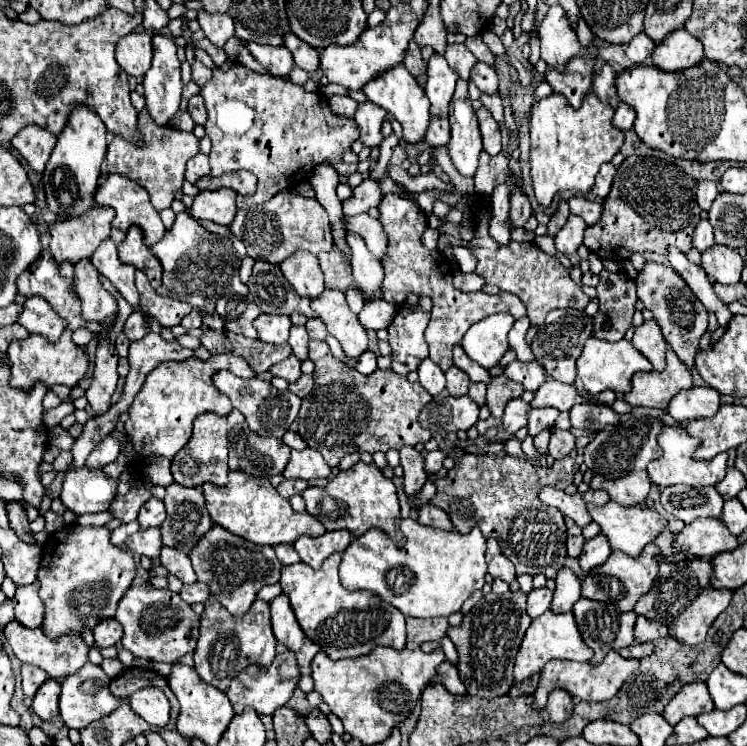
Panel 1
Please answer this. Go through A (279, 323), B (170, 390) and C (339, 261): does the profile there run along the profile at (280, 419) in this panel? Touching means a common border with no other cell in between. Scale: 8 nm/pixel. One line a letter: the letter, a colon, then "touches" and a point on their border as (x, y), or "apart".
A: apart
B: touches (221, 391)
C: apart

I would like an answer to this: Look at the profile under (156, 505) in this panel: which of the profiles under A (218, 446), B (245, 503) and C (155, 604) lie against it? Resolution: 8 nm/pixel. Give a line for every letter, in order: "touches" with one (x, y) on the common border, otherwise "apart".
A: apart
B: apart
C: apart

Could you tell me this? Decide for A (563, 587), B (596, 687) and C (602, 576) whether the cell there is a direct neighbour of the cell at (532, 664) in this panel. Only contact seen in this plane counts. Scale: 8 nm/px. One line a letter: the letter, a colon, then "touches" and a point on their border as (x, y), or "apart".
A: touches (559, 612)
B: touches (563, 659)
C: apart

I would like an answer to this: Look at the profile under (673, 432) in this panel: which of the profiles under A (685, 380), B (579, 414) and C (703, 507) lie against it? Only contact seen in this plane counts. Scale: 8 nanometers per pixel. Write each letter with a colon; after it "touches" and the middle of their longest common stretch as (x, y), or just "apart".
A: apart
B: apart
C: touches (687, 485)

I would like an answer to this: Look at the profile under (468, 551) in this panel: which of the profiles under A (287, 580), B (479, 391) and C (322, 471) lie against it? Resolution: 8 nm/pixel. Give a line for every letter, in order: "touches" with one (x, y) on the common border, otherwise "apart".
A: touches (366, 590)
B: apart
C: apart

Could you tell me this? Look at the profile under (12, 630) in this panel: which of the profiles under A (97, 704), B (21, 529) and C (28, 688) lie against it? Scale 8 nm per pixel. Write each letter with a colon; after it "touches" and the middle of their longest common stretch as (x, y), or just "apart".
A: touches (76, 671)
B: apart
C: touches (37, 667)

